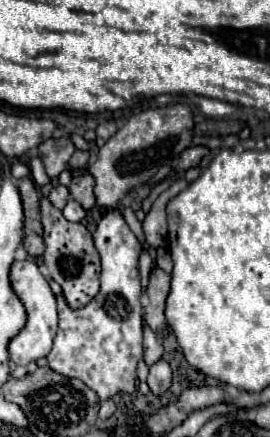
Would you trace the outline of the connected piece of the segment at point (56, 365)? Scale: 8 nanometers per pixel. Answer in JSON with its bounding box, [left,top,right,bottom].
[47,210,143,400]

